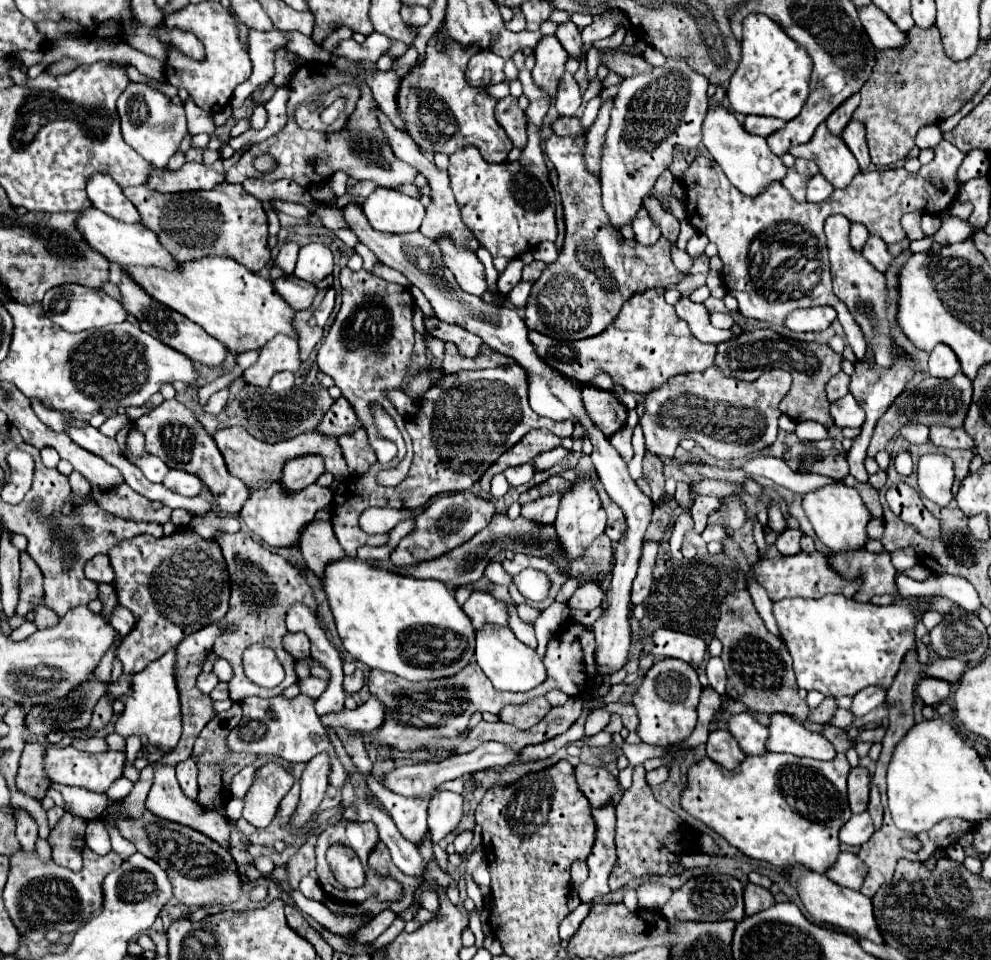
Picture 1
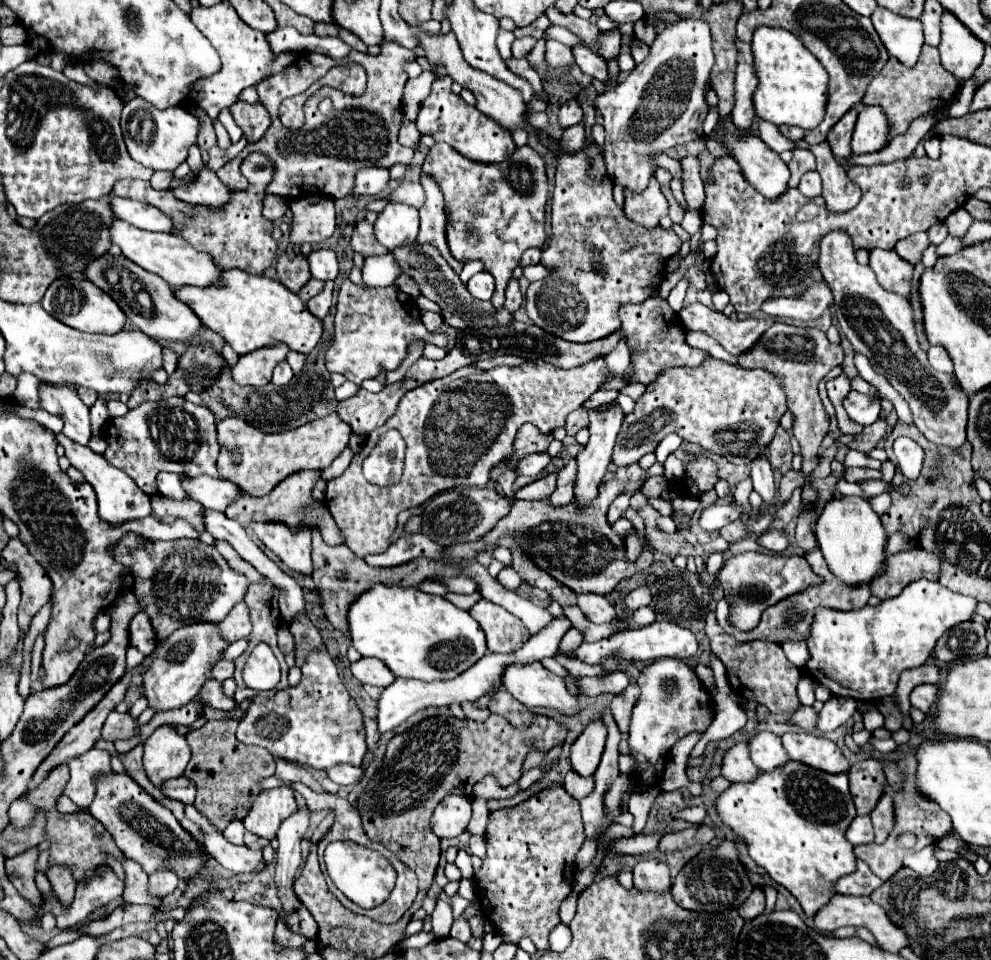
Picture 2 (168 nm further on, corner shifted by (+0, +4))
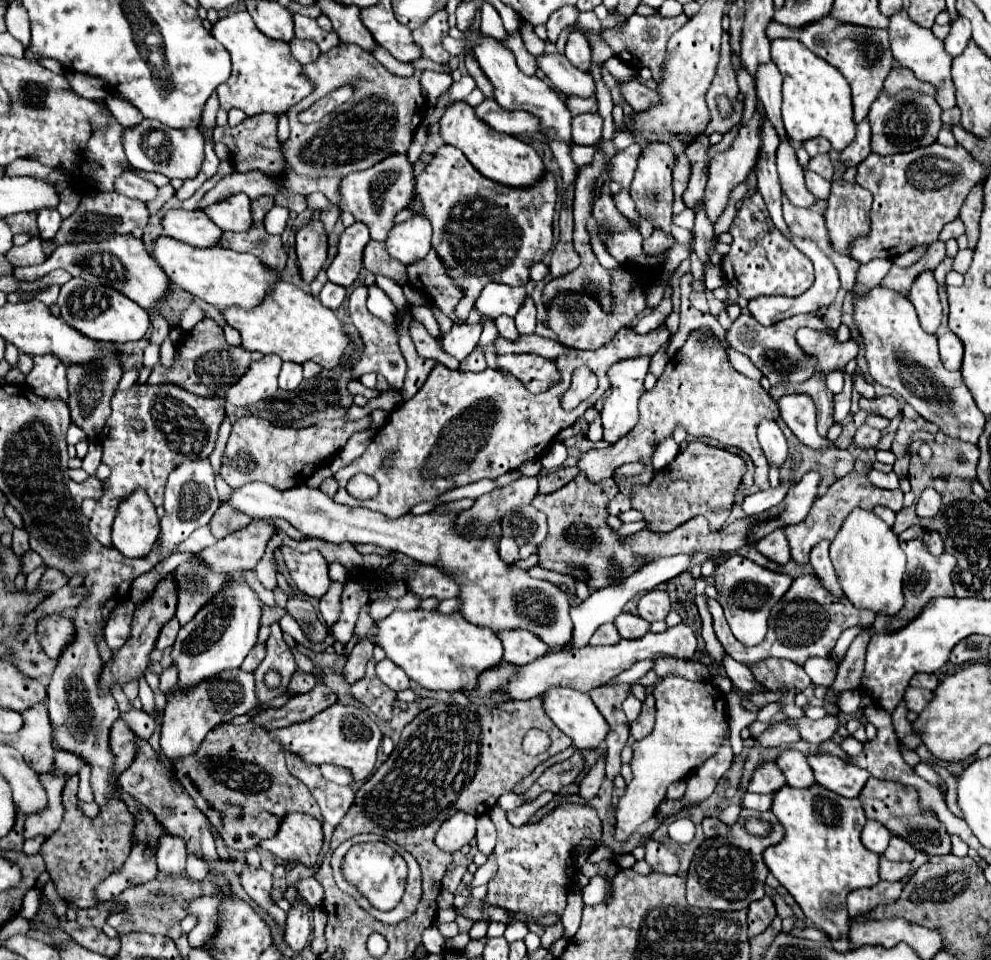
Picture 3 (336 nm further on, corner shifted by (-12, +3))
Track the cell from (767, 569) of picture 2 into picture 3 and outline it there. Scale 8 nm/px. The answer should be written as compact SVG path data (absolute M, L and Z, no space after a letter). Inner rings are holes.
M734 554L726 558L722 564L718 564L714 572L714 584L720 594L718 602L724 608L726 620L732 628L732 634L746 646L756 646L764 640L768 630L768 616L772 606L788 592L792 586L792 576L782 572L772 572L740 554Z

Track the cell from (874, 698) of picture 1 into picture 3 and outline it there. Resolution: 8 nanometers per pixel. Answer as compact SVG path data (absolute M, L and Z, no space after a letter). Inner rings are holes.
M840 712L838 714L826 714L822 720L810 720L810 718L802 716L794 724L800 728L800 734L804 740L820 744L824 740L830 740L836 734L838 724L840 724L838 718L840 718Z

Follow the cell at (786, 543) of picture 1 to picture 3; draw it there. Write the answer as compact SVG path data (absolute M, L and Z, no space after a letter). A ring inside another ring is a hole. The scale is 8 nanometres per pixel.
M776 528L768 536L764 536L756 544L756 550L760 550L764 556L768 556L770 560L774 560L778 564L786 564L790 560L790 546L788 546L788 538L784 534L784 528Z

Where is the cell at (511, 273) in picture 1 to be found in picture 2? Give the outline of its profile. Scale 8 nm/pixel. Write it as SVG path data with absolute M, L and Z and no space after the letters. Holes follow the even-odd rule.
M510 279L508 289L506 289L506 303L504 303L504 309L514 315L514 313L520 309L520 305L522 305L522 293L520 293L518 281L516 281L516 279Z

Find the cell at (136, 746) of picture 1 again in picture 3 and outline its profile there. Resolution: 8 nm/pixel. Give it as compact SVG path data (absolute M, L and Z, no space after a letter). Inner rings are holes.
M166 668L162 674L160 674L160 692L168 692L174 684L176 684L176 676L178 676L178 672L176 672L176 668Z

